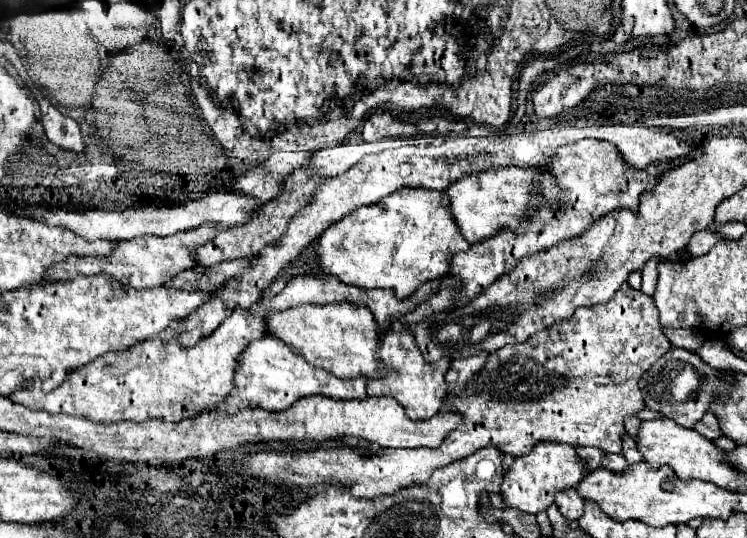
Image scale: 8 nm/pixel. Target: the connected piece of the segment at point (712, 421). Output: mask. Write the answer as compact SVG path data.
M706 412L704 418L694 424L694 430L698 434L702 434L704 438L708 438L708 440L716 440L716 438L722 436L722 432L718 428L718 420L716 420L716 416L712 412Z

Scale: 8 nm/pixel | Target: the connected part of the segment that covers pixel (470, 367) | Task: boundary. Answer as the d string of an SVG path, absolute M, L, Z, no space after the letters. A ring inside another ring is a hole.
M478 352L468 358L452 360L450 370L446 372L446 382L450 384L450 390L460 392L464 388L464 384L468 382L468 378L472 378L484 366L486 358L488 358L488 352Z

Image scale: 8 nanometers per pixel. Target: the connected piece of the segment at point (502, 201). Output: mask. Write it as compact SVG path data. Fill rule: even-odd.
M488 168L472 174L460 176L456 182L452 182L446 190L442 190L448 198L448 210L452 212L452 218L456 220L456 226L460 228L460 234L470 244L478 240L486 240L500 232L502 226L516 228L524 220L526 202L530 198L530 186L532 182L538 182L544 186L544 194L552 204L556 204L560 192L560 186L548 172L542 172L540 168Z

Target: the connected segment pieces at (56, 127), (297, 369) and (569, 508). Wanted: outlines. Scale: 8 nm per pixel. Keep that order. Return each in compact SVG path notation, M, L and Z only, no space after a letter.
M36 94L36 102L42 112L40 122L42 122L46 138L64 150L82 152L84 142L82 142L82 134L80 134L78 124L72 118L60 114L52 104L46 102L46 98L42 94Z
M264 336L260 340L254 340L248 344L244 354L240 356L238 368L234 372L234 390L230 392L230 398L218 404L214 410L218 412L240 412L242 408L260 404L266 410L286 410L302 396L310 394L322 394L328 398L364 398L366 396L366 380L340 380L338 376L332 376L332 372L324 372L322 368L310 366L302 356L294 354L290 346L286 346L282 340Z
M568 488L564 492L556 494L556 506L568 520L578 520L584 512L584 500L576 496L576 488Z

